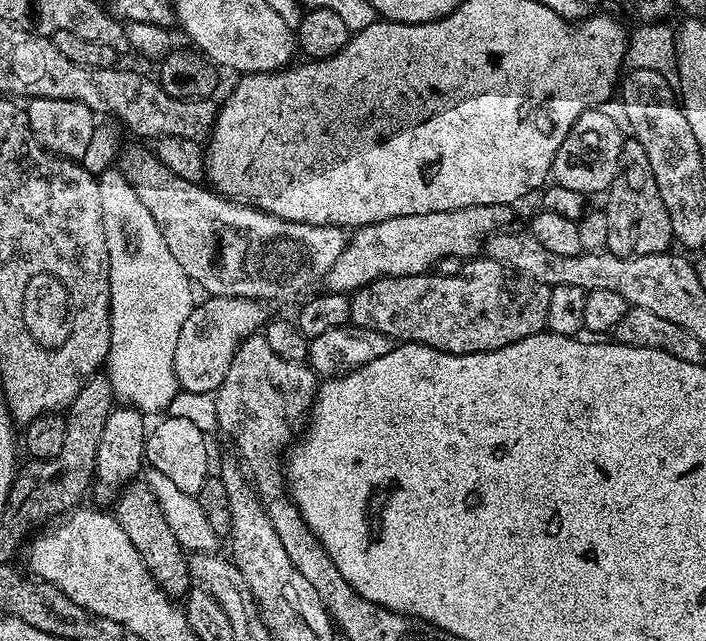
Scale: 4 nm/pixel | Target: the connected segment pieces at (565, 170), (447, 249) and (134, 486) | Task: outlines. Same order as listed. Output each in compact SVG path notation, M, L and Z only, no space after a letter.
M596 106L587 108L578 118L578 122L574 122L570 134L566 134L566 142L558 146L558 154L552 163L551 179L566 186L566 190L585 194L591 192L604 194L614 182L616 175L620 173L622 167L620 155L626 136L625 133L620 133L614 117L600 111L604 110Z
M503 204L494 206L470 206L462 210L450 210L438 214L410 214L402 218L386 218L386 222L374 222L351 233L350 239L345 243L342 254L338 254L338 262L330 266L326 281L327 291L351 294L357 288L364 288L373 280L380 280L383 276L422 276L435 266L439 260L447 256L464 256L463 258L476 258L481 255L486 241L493 232L501 231L504 224L512 216L513 209Z
M133 482L125 484L117 496L120 497L116 500L116 508L114 507L115 518L122 526L122 530L126 530L130 542L134 542L134 550L142 554L142 562L146 562L146 570L150 570L154 582L160 584L160 589L167 596L187 597L194 584L188 569L189 557L170 530L169 523L166 522L162 508L158 504L158 498L155 497L154 489L145 482Z

